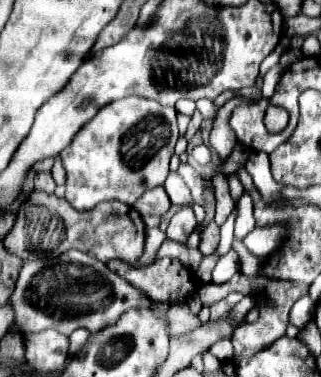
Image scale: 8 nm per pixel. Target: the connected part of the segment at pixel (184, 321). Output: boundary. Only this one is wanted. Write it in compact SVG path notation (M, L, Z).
M185 303L171 305L168 311L170 337L186 334L201 326L198 315L193 314Z

